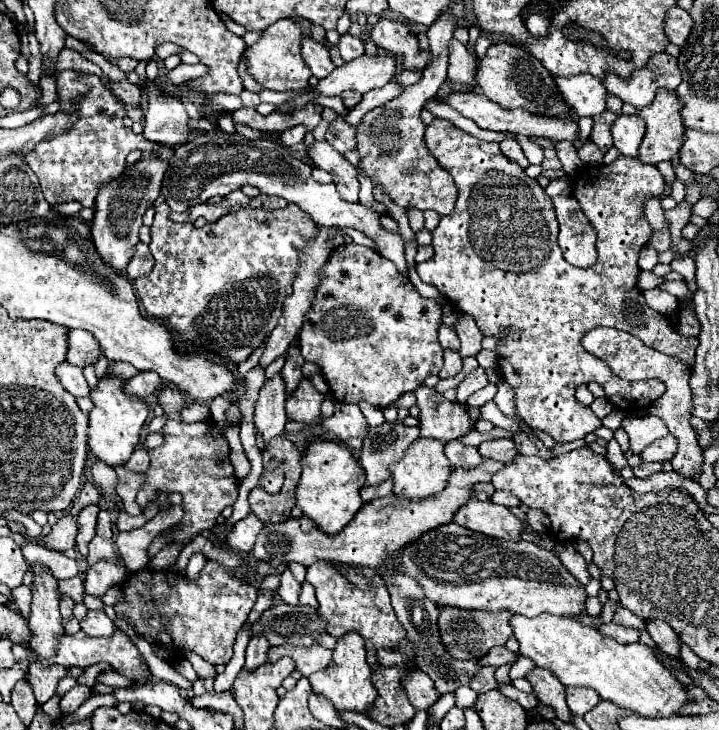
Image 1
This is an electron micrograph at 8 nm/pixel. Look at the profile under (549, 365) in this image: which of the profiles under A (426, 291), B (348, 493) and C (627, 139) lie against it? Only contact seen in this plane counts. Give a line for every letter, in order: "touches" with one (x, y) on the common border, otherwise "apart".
A: touches (430, 283)
B: apart
C: touches (629, 156)

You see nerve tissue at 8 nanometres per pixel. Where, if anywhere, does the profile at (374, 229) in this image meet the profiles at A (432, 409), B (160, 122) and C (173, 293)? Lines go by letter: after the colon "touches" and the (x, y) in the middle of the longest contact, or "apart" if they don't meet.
A: apart
B: touches (185, 142)
C: touches (305, 212)

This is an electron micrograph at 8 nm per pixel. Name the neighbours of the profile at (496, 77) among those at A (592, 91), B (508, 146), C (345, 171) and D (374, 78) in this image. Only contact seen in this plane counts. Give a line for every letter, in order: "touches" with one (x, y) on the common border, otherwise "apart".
A: touches (561, 96)
B: apart
C: apart
D: apart

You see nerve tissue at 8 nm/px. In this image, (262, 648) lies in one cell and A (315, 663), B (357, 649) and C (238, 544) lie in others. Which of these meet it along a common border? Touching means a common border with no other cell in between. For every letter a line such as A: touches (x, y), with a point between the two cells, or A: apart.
A: touches (268, 653)
B: apart
C: apart

